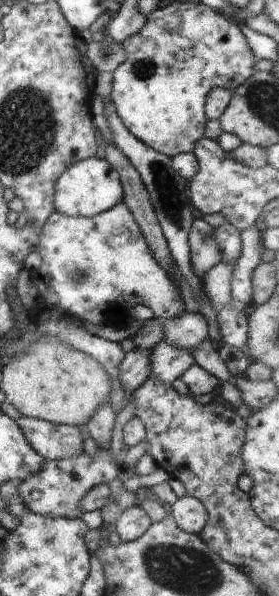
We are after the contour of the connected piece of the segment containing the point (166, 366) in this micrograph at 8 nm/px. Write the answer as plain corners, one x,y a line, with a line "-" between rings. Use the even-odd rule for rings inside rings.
164,339
150,350
150,360
152,375
169,385
196,363
191,353
167,343

